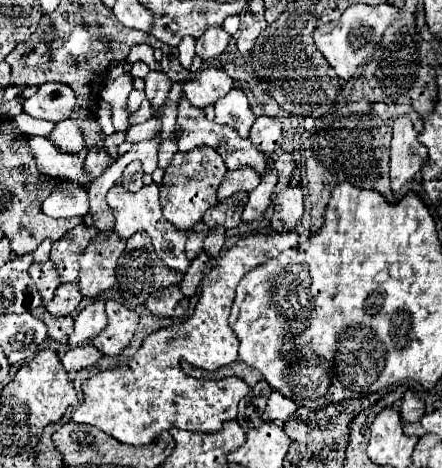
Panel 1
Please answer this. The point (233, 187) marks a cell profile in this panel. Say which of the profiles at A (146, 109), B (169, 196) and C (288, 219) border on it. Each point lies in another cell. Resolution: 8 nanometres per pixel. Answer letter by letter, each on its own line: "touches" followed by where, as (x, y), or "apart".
A: apart
B: touches (219, 185)
C: apart

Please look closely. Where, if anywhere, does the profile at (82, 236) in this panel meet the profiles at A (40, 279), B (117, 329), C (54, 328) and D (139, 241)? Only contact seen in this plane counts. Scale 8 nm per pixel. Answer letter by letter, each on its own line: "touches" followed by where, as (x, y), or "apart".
A: touches (56, 270)
B: apart
C: apart
D: apart

